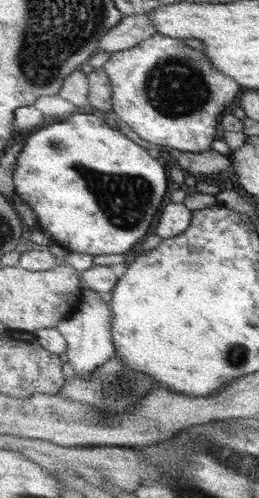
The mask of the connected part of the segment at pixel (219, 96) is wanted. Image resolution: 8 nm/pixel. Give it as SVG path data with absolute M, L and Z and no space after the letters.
M164 33L153 35L134 49L116 52L105 63L104 68L114 83L114 112L140 138L172 152L180 150L201 155L213 152L212 145L218 139L220 117L225 115L224 111L242 93L242 85L218 71L203 50L185 45L182 38L170 37Z

